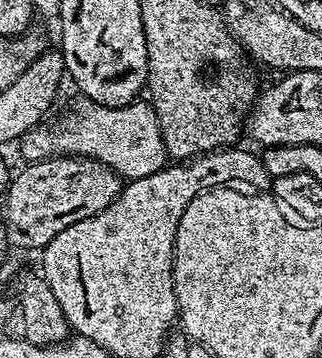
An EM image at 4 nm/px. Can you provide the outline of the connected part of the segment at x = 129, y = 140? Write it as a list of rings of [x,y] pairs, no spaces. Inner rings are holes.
[[[90,101],[82,105],[84,107],[69,112],[52,127],[40,125],[34,131],[27,132],[21,140],[24,160],[37,163],[41,159],[56,157],[95,159],[123,181],[149,177],[149,173],[157,173],[162,167],[168,166],[165,141],[161,137],[157,113],[151,108],[150,102],[136,101],[125,107],[102,107],[100,103]]]

